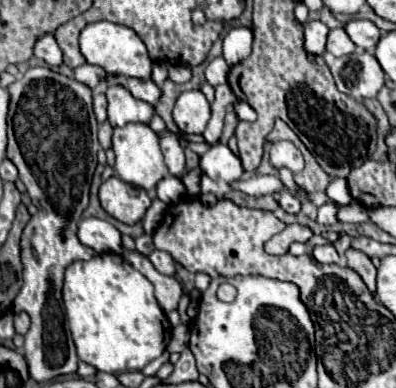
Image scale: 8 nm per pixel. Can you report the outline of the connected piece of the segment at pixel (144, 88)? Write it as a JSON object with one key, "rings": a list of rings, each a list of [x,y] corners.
{"rings":[[[113,75],[113,77],[107,77],[105,83],[123,83],[131,91],[131,95],[135,95],[141,101],[147,101],[149,105],[157,105],[159,99],[161,99],[161,89],[153,81],[143,81],[143,79],[131,79],[131,77]]]}

